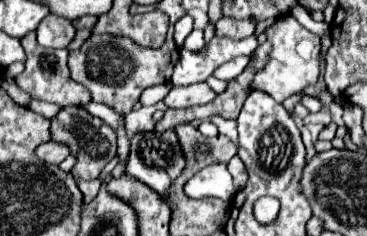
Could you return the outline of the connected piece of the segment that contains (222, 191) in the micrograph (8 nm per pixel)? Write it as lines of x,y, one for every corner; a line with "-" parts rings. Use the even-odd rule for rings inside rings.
216,164
208,166
202,172
198,172
184,188
188,196
192,198
202,198
202,196
214,196
220,200
232,202
236,188
232,184
232,176
226,168
226,164

